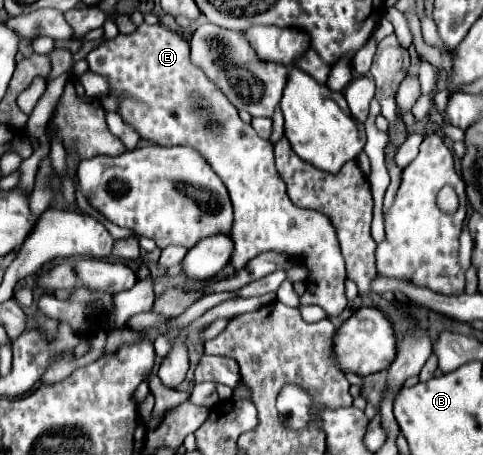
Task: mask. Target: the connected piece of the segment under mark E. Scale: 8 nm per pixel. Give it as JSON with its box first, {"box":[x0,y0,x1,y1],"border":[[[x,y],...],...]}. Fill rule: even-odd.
{"box":[88,23,348,319],"border":[[[142,23],[134,33],[130,35],[118,33],[114,39],[104,41],[96,49],[92,49],[88,53],[88,65],[92,73],[106,75],[110,79],[114,95],[120,99],[118,113],[128,125],[132,125],[140,133],[142,139],[148,139],[162,147],[172,147],[172,145],[194,147],[210,163],[214,173],[224,181],[234,205],[234,227],[230,233],[234,241],[234,251],[230,257],[230,265],[236,271],[246,267],[246,263],[252,257],[264,251],[290,253],[312,273],[310,279],[306,281],[306,291],[300,297],[300,305],[320,305],[330,319],[342,313],[342,309],[348,303],[344,295],[346,271],[344,271],[344,259],[338,247],[334,225],[330,225],[330,219],[324,213],[294,207],[294,203],[288,199],[286,183],[282,181],[282,177],[274,167],[274,153],[272,153],[274,145],[258,137],[252,125],[244,123],[238,117],[236,107],[226,99],[226,95],[210,79],[206,79],[202,69],[192,65],[190,45],[182,35],[174,31],[166,31],[162,25]]]}

